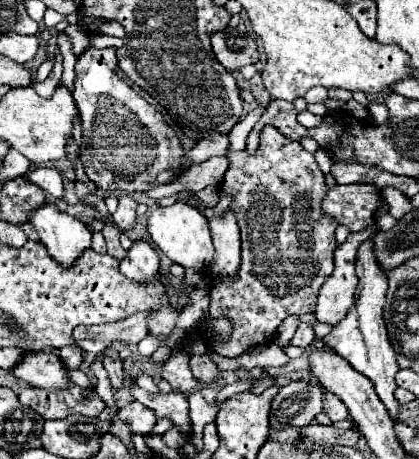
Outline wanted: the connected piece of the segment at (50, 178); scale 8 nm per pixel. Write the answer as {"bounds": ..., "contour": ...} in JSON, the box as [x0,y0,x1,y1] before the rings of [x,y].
{"bounds":[25,168,63,198],"contour":[[[29,168],[25,172],[25,178],[37,186],[41,186],[45,192],[53,194],[55,198],[63,198],[63,180],[61,174],[55,168]]]}

